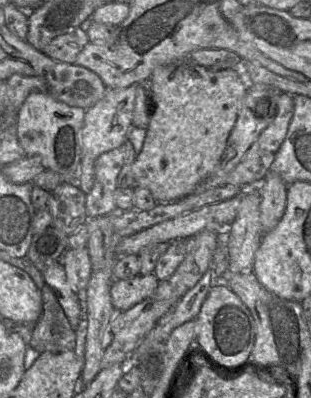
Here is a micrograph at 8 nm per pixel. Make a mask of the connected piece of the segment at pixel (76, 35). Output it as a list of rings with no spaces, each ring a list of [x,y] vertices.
[[[77,27],[51,40],[43,53],[55,60],[75,64],[78,54],[87,43],[89,43],[87,32]]]

